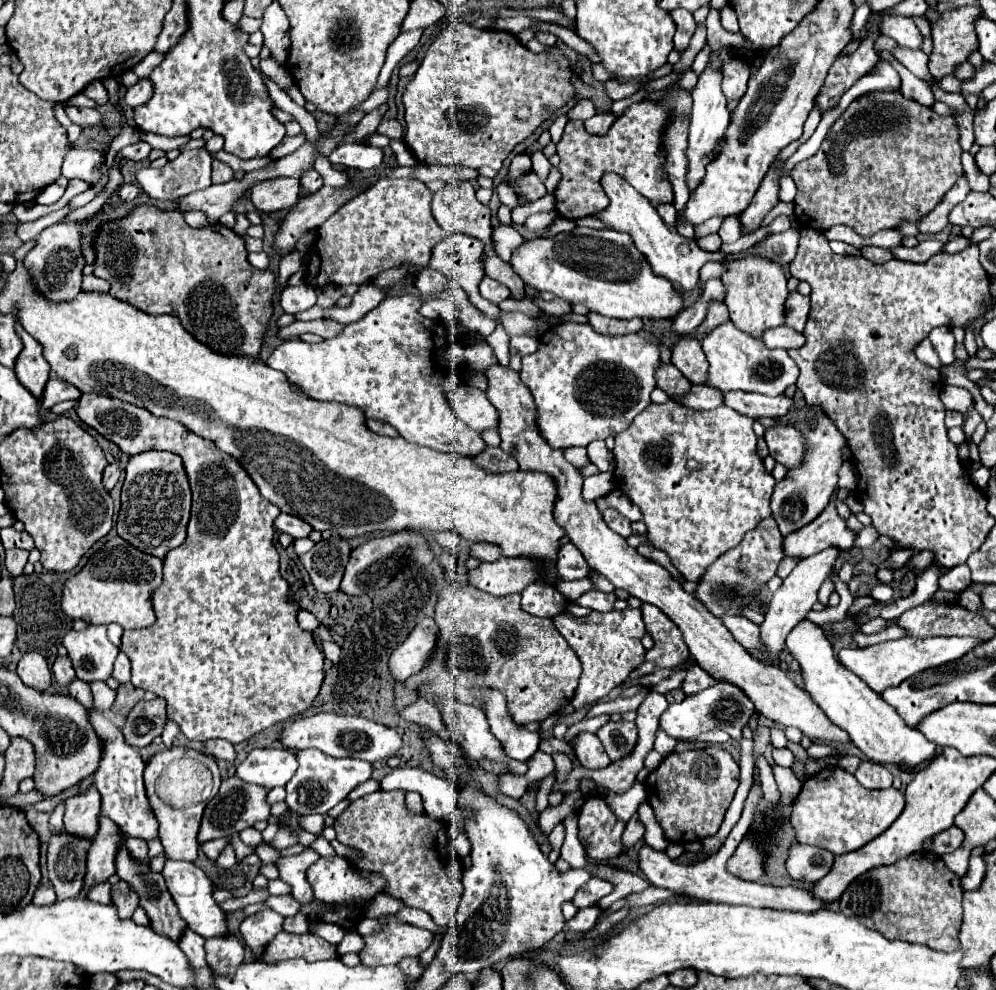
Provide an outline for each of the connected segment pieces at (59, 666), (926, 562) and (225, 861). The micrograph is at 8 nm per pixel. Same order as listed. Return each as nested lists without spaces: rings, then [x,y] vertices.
[[[60,656],[56,658],[54,666],[52,666],[52,672],[54,672],[54,680],[58,682],[58,686],[62,688],[68,688],[70,682],[76,680],[76,674],[72,670],[72,664],[70,664],[70,658],[68,656]]]
[[[918,552],[918,554],[906,564],[906,568],[908,568],[908,570],[912,570],[912,568],[924,570],[924,568],[930,566],[930,564],[932,564],[932,552]]]
[[[228,844],[228,846],[220,852],[220,856],[216,858],[216,864],[218,864],[220,868],[224,868],[224,870],[228,870],[228,868],[234,868],[234,866],[236,866],[236,854],[234,854],[232,844]]]

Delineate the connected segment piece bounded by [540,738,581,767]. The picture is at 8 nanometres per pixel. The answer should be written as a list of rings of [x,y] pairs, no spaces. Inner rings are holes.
[[[548,738],[548,740],[542,740],[542,744],[540,744],[540,750],[548,752],[548,754],[556,754],[556,752],[568,754],[568,756],[570,756],[570,760],[574,762],[574,766],[581,766],[580,762],[578,762],[578,758],[574,756],[574,752],[572,752],[570,744],[568,744],[566,740],[558,740],[558,738]]]

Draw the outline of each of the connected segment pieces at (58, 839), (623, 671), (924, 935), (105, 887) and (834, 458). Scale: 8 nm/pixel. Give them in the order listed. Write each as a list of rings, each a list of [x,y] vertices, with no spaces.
[[[52,832],[48,840],[48,876],[58,900],[74,898],[82,890],[86,874],[86,854],[92,838]]]
[[[626,608],[622,612],[592,612],[588,618],[572,618],[568,612],[564,612],[554,618],[554,624],[582,662],[580,684],[572,700],[574,710],[604,698],[606,690],[624,684],[630,672],[644,662],[646,648],[642,646],[642,638],[646,634],[646,626],[640,610]]]
[[[926,850],[914,852],[906,858],[900,858],[892,866],[880,866],[872,868],[866,874],[858,876],[842,894],[840,898],[840,912],[848,914],[850,918],[856,918],[860,924],[882,932],[890,940],[908,940],[918,942],[924,946],[930,946],[932,950],[942,952],[954,952],[960,948],[958,940],[958,928],[962,924],[962,888],[960,878],[952,874],[940,856],[930,854]]]
[[[106,882],[106,884],[98,884],[98,886],[94,886],[90,892],[88,892],[88,898],[92,900],[92,902],[98,902],[98,904],[112,904],[112,896],[110,896],[110,884]]]
[[[804,406],[798,410],[794,428],[800,430],[806,438],[806,450],[804,450],[804,462],[792,470],[788,470],[786,478],[780,480],[774,486],[772,494],[772,516],[780,528],[780,532],[786,536],[806,524],[810,524],[830,502],[832,492],[838,484],[838,470],[842,466],[842,450],[848,448],[848,440],[844,440],[844,434],[836,428],[836,424],[824,416],[820,406]]]

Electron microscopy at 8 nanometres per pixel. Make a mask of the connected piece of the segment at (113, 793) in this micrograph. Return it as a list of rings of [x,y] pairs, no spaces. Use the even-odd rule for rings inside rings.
[[[92,708],[90,710],[90,722],[98,736],[104,738],[104,756],[100,760],[100,766],[94,776],[94,784],[102,796],[102,814],[116,822],[120,830],[126,836],[138,836],[144,840],[152,840],[158,836],[158,822],[154,818],[154,812],[148,804],[146,790],[144,790],[144,762],[140,758],[140,752],[124,742],[122,732],[116,724],[112,724],[104,712]]]

